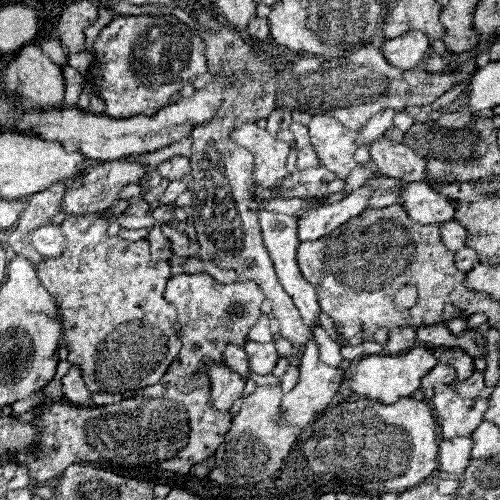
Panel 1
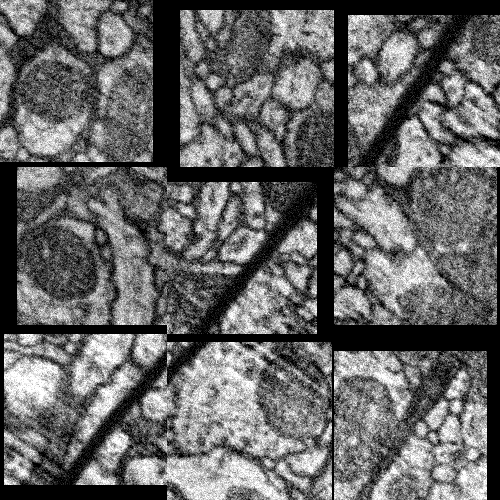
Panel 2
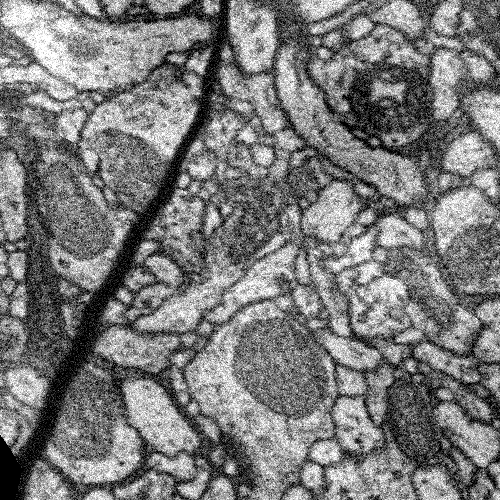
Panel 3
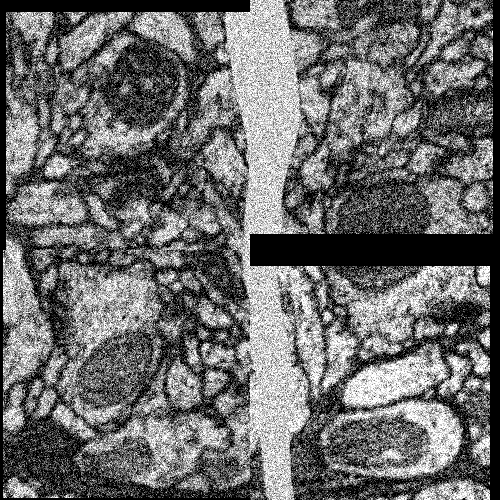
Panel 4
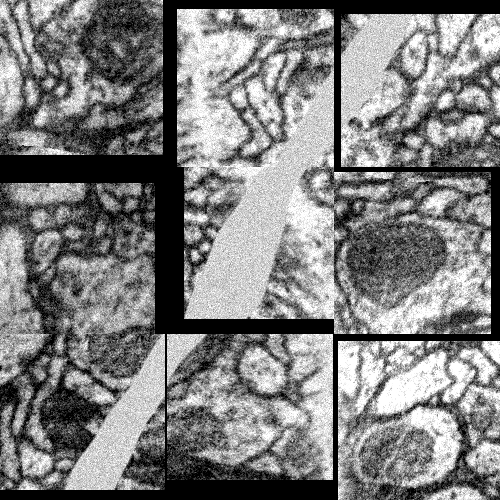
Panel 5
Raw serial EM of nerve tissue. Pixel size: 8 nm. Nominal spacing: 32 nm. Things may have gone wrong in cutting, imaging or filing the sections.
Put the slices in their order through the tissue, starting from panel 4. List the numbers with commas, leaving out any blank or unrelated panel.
4, 5, 3, 2, 1

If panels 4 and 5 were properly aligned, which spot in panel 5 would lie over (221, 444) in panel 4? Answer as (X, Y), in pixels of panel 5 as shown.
(299, 427)

